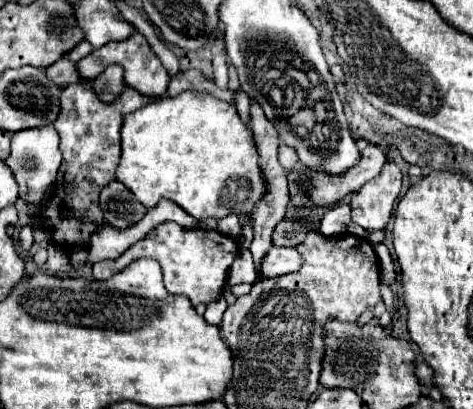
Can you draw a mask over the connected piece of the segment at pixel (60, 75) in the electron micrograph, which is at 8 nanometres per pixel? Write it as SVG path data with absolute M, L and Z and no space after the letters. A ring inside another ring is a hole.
M67 56L51 64L51 68L45 70L45 76L49 76L49 80L53 80L55 84L73 84L79 80L75 64Z

